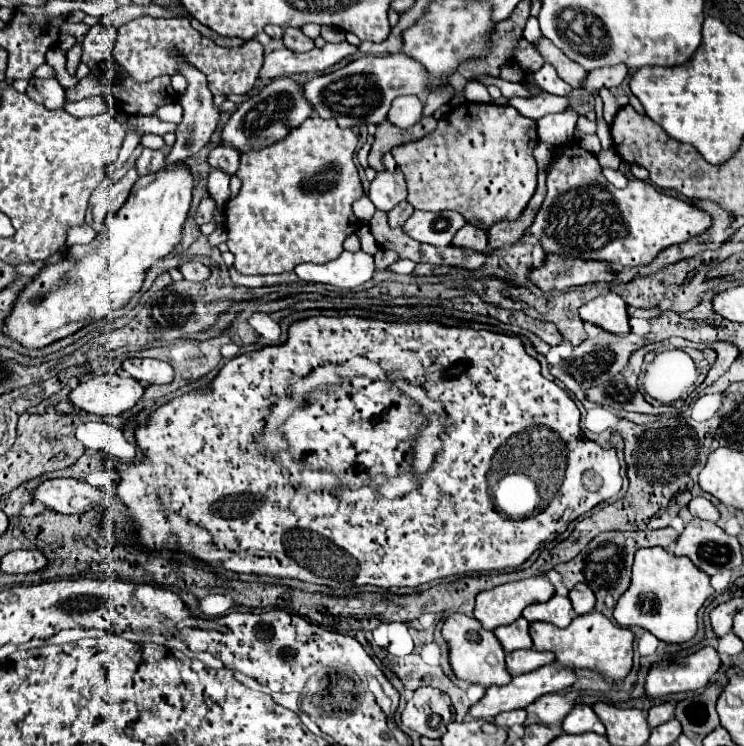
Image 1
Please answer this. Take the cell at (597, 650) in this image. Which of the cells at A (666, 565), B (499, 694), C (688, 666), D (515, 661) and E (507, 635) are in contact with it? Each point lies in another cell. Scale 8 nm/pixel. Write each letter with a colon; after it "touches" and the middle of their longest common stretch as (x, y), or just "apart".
A: touches (620, 625)
B: touches (568, 667)
C: apart
D: touches (545, 650)
E: touches (530, 636)

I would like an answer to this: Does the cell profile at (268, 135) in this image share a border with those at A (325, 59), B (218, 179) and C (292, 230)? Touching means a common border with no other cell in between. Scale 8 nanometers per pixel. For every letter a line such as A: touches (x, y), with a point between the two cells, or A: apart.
A: touches (277, 77)
B: apart
C: touches (279, 139)

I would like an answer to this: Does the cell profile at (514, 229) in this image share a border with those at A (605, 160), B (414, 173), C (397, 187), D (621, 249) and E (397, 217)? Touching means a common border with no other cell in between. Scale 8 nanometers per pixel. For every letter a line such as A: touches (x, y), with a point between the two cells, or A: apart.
A: apart
B: touches (523, 209)
C: apart
D: touches (541, 203)
E: apart

